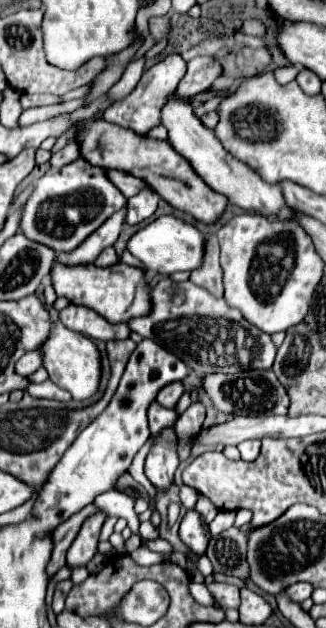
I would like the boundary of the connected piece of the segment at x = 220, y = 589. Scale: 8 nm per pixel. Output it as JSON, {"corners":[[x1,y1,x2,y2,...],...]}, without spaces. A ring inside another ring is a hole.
{"corners":[[212,583,212,585,208,585,208,589,210,589,214,599,224,609,228,609,228,607,238,609,240,607,240,593,238,593,236,585,230,585,230,583]]}

